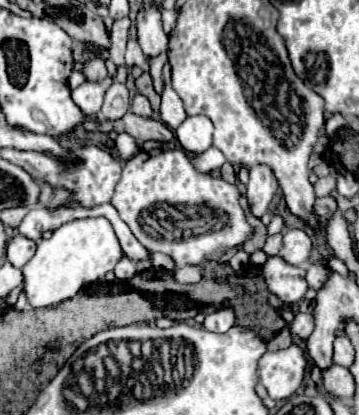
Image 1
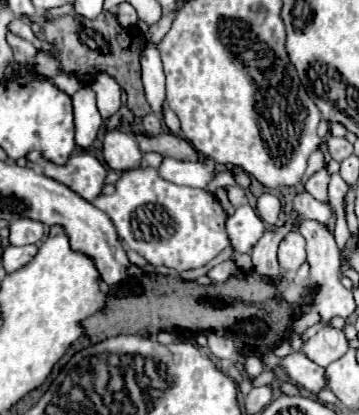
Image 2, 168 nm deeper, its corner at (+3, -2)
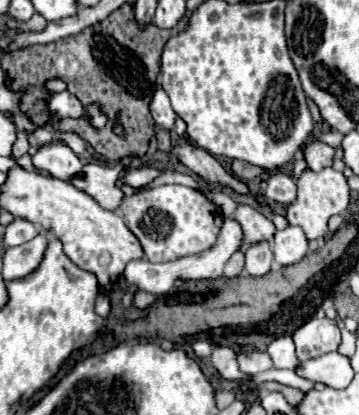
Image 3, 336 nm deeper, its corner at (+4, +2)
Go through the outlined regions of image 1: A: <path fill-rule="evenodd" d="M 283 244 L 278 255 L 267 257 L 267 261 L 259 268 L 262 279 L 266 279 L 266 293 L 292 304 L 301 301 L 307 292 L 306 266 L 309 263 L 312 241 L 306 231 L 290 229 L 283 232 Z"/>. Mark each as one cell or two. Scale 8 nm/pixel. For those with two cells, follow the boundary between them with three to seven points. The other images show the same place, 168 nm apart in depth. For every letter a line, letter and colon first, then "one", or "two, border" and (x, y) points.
A: two, border (278, 256), (281, 256), (290, 264), (303, 267)

